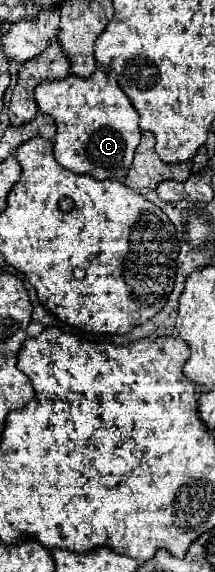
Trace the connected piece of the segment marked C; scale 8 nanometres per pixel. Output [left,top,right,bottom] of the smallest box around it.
[34,68,142,180]

